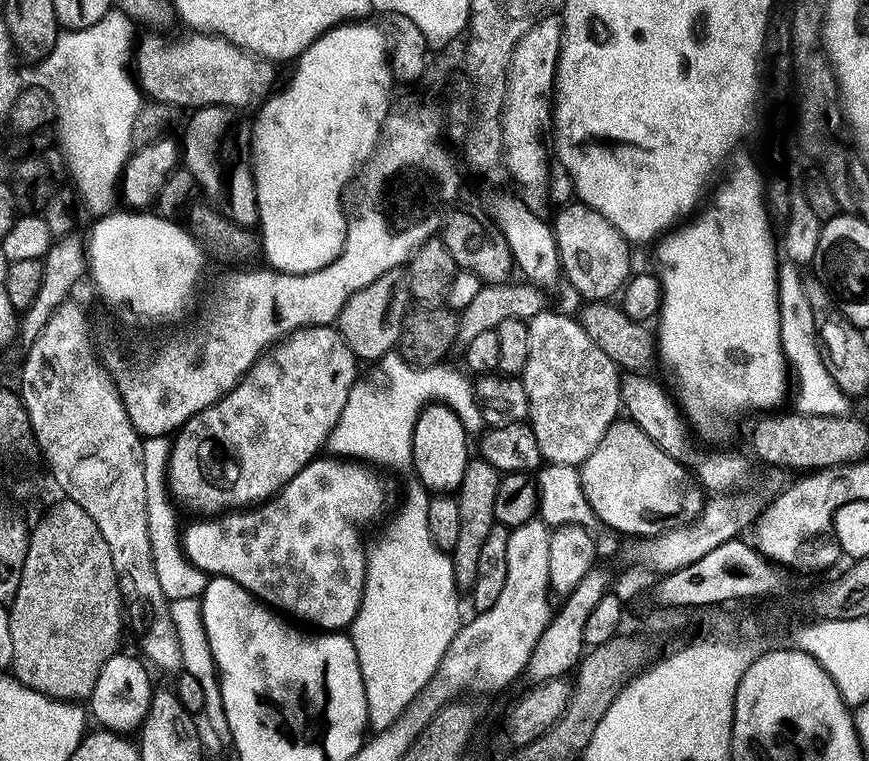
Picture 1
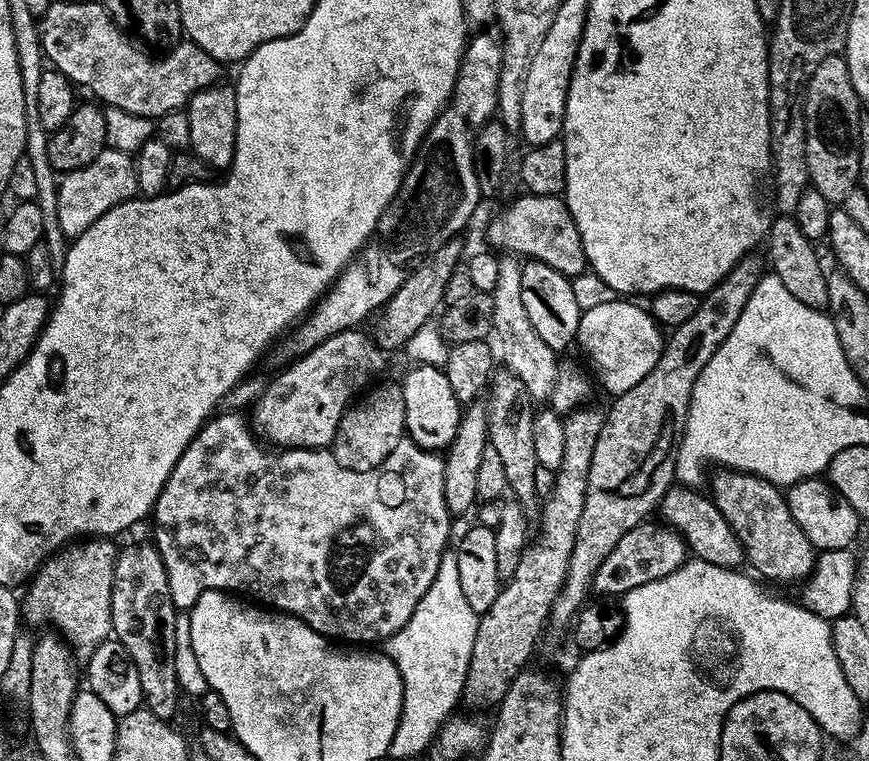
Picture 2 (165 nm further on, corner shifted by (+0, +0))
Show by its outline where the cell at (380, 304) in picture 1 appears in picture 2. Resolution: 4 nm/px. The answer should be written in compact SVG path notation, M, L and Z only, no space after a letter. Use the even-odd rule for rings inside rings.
M452 237L444 242L438 251L432 253L430 259L417 265L409 272L403 286L391 297L384 306L372 337L376 344L385 352L403 349L404 345L417 330L427 325L432 314L439 311L438 306L443 305L445 288L449 284L450 275L461 265L464 252L464 244L461 237Z

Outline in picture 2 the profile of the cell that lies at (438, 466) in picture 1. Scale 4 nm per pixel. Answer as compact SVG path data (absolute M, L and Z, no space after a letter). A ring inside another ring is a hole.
M416 364L402 379L405 396L405 426L407 435L419 448L439 453L447 450L458 434L458 426L462 415L462 405L454 398L454 390L450 390L450 378L446 378L443 367Z

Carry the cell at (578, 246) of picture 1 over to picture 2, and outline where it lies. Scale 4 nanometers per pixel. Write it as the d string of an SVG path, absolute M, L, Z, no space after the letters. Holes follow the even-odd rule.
M523 195L489 226L488 236L493 244L491 247L507 250L520 258L541 260L546 266L553 267L569 278L582 275L588 268L588 259L584 253L582 238L578 234L578 226L567 204L560 196Z

